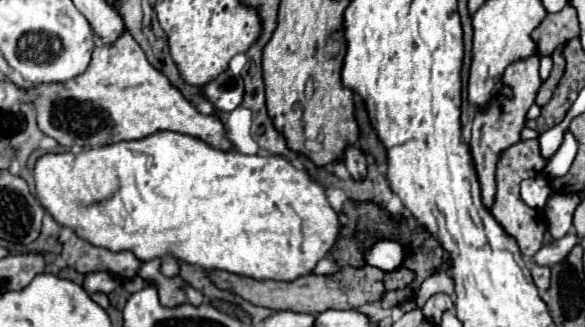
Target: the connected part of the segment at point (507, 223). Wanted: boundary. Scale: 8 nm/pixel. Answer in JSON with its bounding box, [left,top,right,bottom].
[492,140,546,258]

